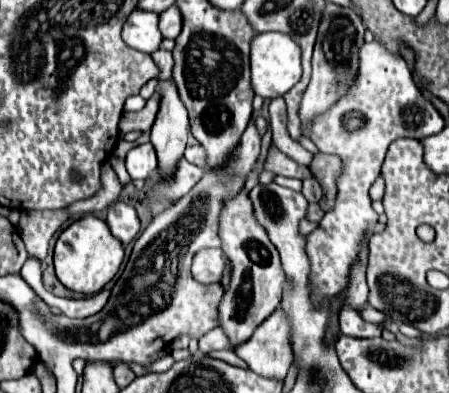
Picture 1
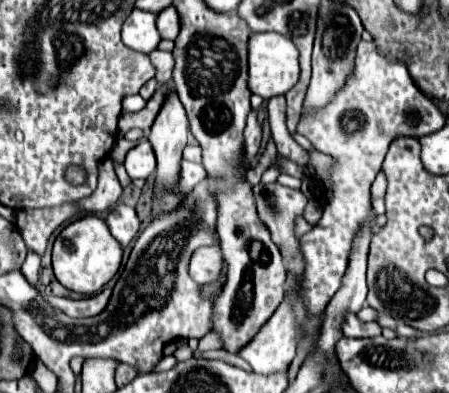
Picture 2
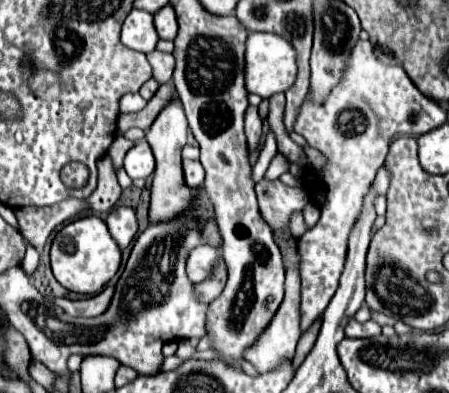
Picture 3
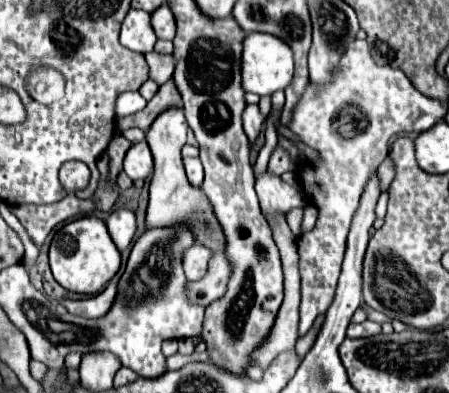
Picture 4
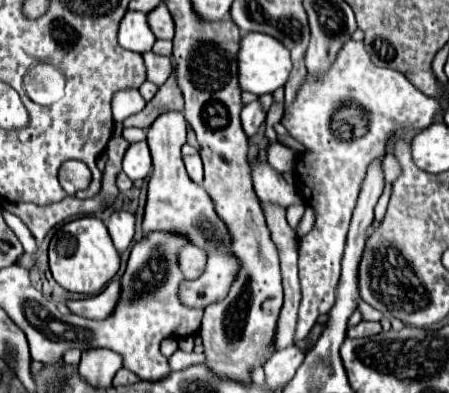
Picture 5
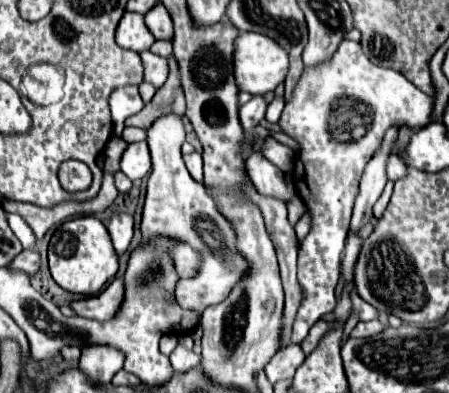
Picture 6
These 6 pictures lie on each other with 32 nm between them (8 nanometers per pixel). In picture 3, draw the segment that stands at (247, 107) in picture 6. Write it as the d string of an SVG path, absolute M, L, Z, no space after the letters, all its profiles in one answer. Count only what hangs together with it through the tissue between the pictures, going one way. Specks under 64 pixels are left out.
M250 106L246 110L246 116L244 116L244 132L246 132L246 138L248 138L248 148L250 150L256 150L258 140L260 140L260 134L262 134L262 118L260 118L256 106Z

